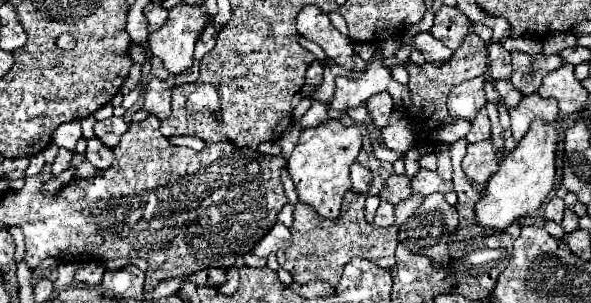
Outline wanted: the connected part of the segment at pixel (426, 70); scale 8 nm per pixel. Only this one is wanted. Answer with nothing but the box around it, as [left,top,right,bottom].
[405,30,487,148]

